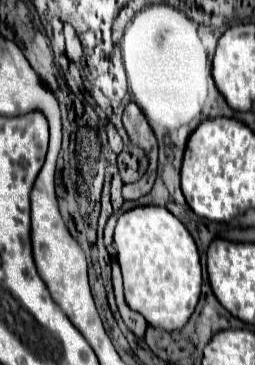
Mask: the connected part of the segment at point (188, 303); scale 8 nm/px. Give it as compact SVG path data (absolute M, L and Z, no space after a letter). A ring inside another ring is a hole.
M136 207L120 215L114 245L118 249L124 295L130 309L138 311L150 327L164 331L182 329L196 309L202 286L198 247L186 227L164 207Z

